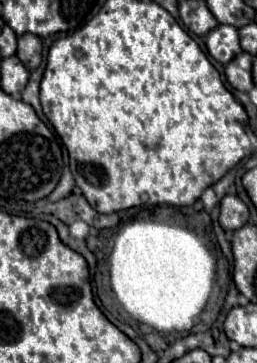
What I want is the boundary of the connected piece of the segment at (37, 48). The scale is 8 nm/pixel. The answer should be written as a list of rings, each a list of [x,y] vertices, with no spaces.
[[[32,33],[18,37],[16,55],[24,63],[24,67],[28,67],[28,71],[34,71],[42,61],[42,41],[40,41],[40,37],[36,37]]]

